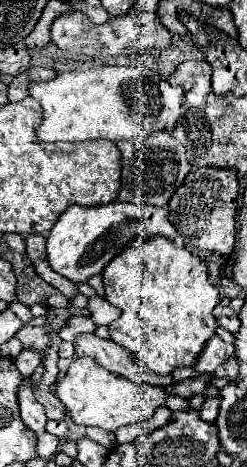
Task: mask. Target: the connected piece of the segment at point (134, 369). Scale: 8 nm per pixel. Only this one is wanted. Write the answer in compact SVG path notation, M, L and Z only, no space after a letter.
M94 332L90 334L78 334L74 340L76 356L90 356L100 366L108 368L110 372L116 372L124 378L130 378L136 384L156 384L156 386L172 386L172 376L158 376L150 372L146 366L132 360L130 352L126 352L122 346L118 346L112 340L98 338Z

